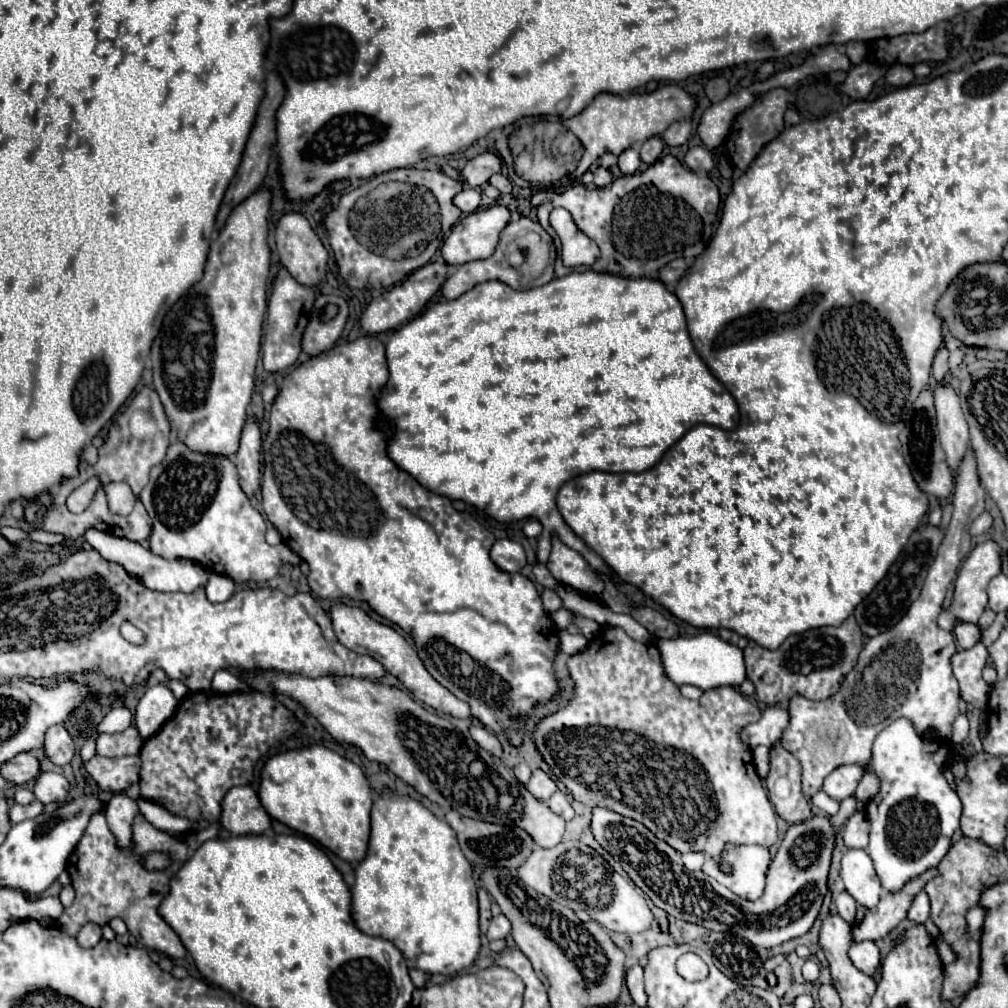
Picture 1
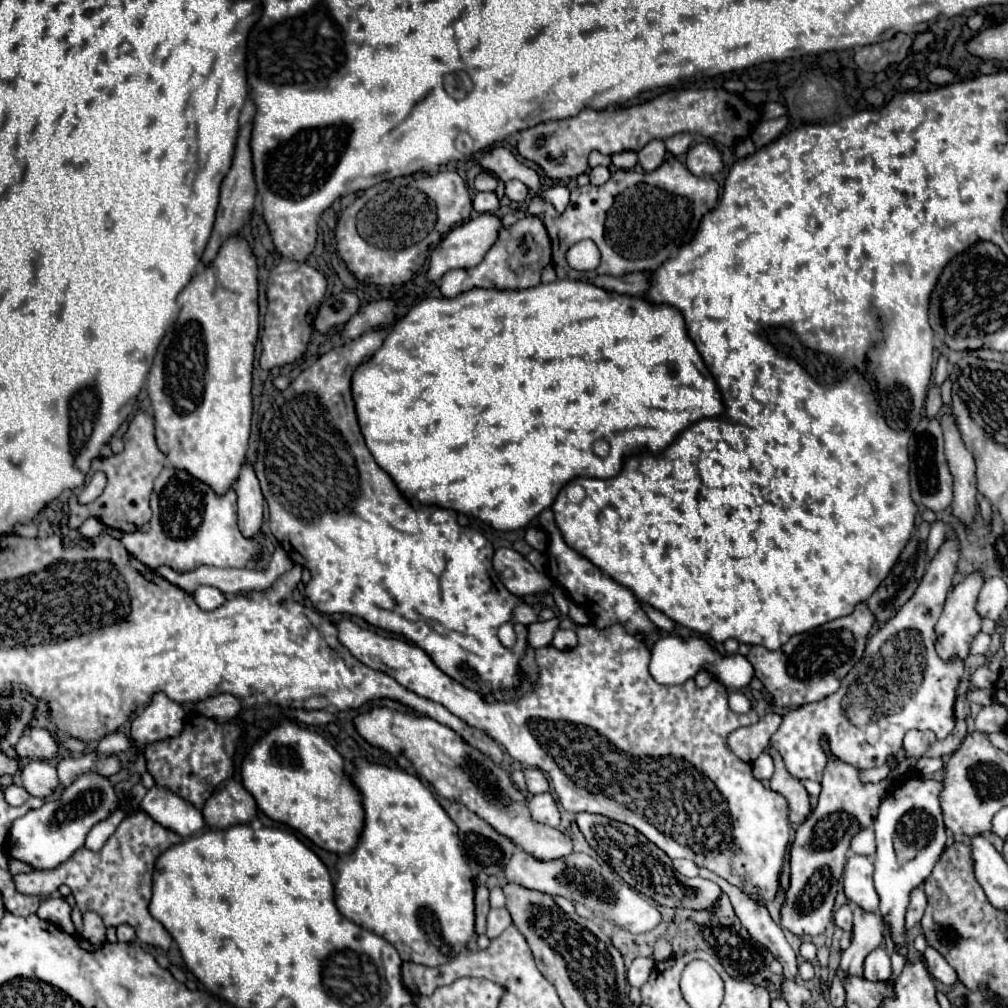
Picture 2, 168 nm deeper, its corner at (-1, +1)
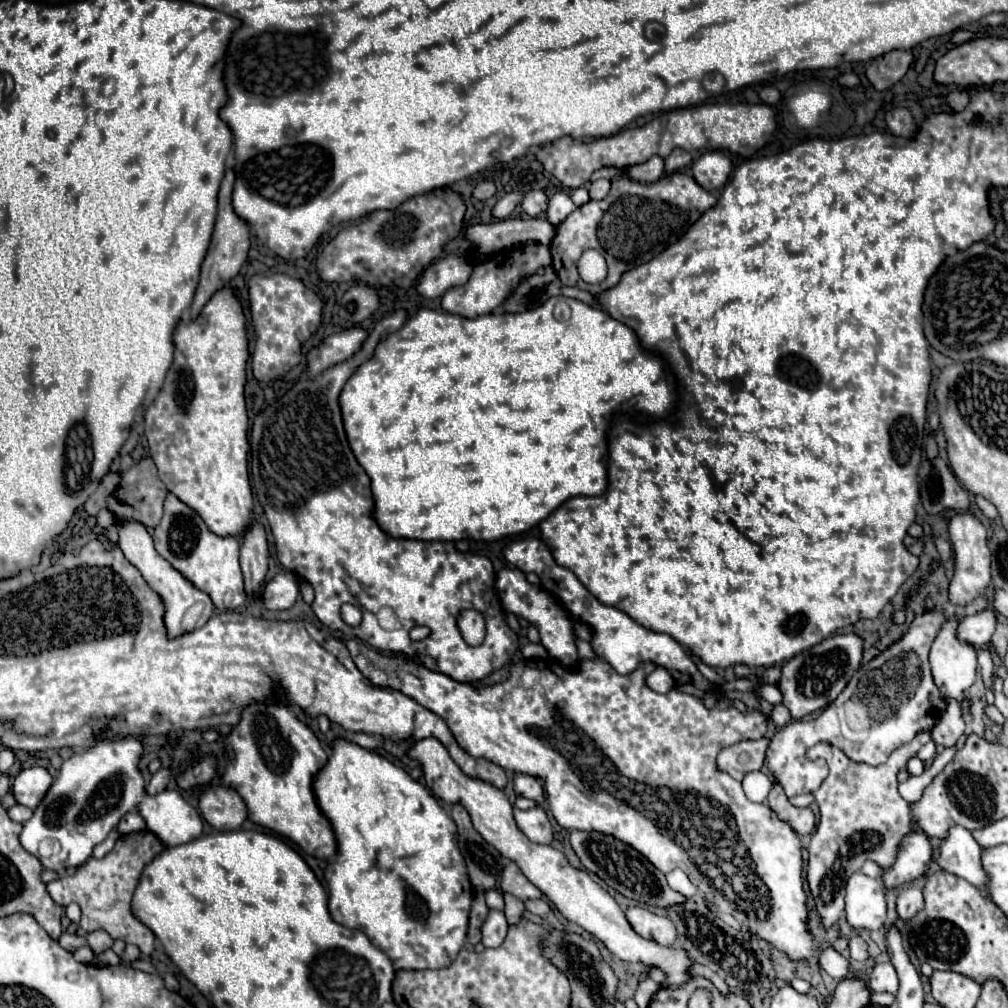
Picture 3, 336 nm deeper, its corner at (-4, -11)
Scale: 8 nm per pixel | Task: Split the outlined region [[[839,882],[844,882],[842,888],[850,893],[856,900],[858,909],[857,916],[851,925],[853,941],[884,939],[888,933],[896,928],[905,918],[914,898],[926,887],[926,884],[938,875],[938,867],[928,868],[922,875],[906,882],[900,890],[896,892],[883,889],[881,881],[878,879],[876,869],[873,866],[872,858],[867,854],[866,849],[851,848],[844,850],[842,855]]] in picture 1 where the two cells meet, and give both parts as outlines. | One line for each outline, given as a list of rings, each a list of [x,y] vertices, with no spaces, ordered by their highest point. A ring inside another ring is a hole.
[[[846,849],[841,860],[839,882],[844,882],[842,888],[850,893],[858,906],[874,909],[884,889],[866,849]]]
[[[938,867],[928,868],[922,875],[906,882],[896,892],[884,890],[881,900],[873,909],[859,905],[857,916],[851,925],[853,941],[884,939],[905,918],[914,898],[926,884],[938,875]]]

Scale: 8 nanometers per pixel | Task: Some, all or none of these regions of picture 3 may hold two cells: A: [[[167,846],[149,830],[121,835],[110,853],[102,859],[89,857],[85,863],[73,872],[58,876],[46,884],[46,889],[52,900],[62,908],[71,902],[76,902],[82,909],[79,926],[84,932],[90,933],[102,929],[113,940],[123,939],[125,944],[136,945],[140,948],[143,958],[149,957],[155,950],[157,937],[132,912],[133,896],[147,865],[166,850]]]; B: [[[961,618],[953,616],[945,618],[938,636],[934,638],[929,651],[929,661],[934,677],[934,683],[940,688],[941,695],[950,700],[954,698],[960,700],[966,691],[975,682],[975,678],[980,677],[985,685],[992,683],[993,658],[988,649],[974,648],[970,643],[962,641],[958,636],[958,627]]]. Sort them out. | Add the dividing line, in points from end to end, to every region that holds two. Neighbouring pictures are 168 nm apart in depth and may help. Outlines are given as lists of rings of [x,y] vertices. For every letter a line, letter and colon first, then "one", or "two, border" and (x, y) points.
A: one
B: two, border (977, 648), (976, 665), (979, 676)

